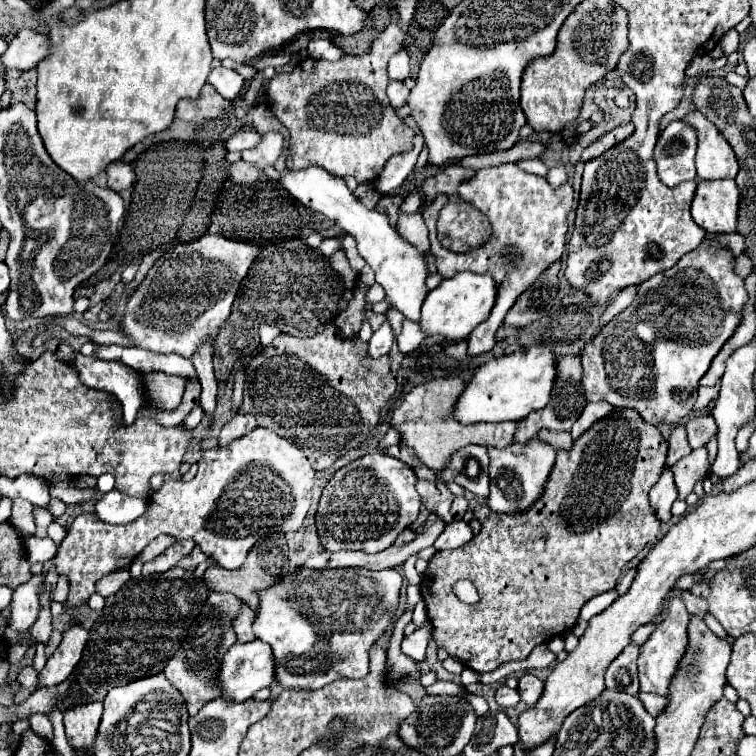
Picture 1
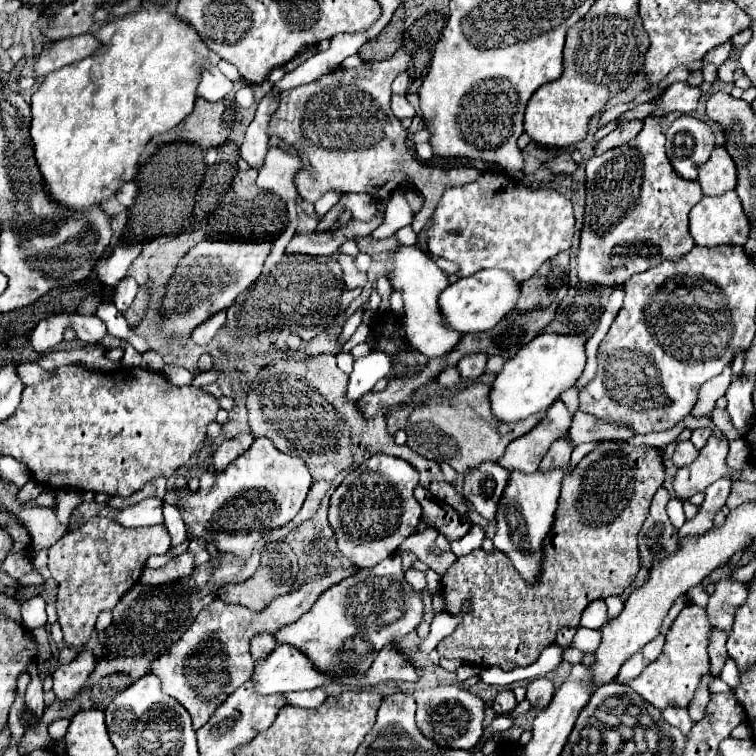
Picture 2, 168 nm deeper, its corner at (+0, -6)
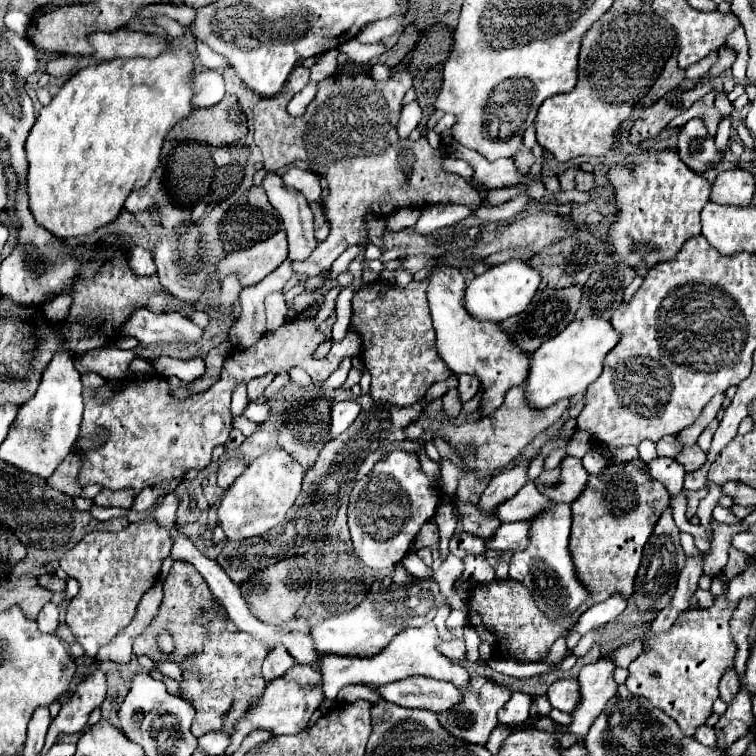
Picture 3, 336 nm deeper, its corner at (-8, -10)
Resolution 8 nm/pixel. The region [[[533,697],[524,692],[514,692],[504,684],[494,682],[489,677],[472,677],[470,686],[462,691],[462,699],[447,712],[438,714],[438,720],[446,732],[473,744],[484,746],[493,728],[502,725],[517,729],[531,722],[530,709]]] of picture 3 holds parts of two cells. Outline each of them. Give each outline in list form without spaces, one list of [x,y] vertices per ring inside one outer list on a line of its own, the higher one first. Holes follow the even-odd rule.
[[[472,677],[470,686],[462,691],[462,699],[447,712],[438,714],[438,720],[446,732],[473,744],[484,746],[493,728],[498,726],[498,713],[511,699],[512,689],[494,682],[489,677]]]
[[[524,692],[512,693],[511,699],[498,713],[498,723],[517,729],[531,722],[530,709],[533,697]]]

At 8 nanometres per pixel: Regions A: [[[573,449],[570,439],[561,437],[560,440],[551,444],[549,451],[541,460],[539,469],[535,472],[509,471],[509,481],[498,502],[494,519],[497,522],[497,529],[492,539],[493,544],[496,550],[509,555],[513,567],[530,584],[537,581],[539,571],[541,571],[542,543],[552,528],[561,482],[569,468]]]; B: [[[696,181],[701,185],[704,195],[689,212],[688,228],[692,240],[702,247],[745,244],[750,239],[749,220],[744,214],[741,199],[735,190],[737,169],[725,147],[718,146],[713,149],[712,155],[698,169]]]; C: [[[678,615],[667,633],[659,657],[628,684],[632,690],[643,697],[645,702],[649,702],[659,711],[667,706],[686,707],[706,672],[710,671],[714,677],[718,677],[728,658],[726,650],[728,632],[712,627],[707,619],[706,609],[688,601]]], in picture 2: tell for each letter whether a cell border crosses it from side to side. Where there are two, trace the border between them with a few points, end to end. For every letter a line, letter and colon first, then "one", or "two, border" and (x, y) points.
A: two, border (537, 469), (549, 470), (555, 466), (566, 469)
B: two, border (734, 189), (727, 190), (718, 195), (704, 195)
C: two, border (712, 627), (709, 630), (707, 641), (710, 670)

